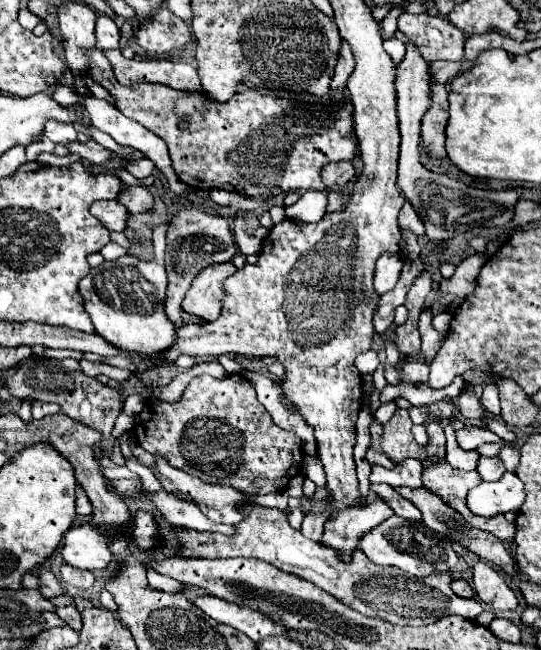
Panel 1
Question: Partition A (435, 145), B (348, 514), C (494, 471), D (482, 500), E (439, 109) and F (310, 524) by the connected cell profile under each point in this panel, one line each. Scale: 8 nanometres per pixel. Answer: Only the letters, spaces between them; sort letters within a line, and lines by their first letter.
A E
B
C
D
F

